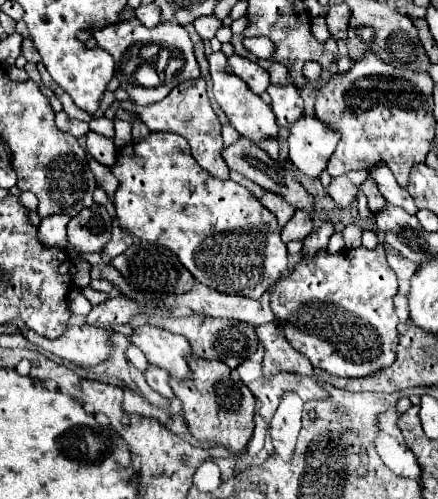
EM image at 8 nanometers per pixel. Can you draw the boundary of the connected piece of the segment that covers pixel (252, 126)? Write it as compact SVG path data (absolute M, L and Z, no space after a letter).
M212 52L208 56L208 62L210 62L210 76L212 76L212 82L214 82L214 98L216 98L218 106L224 110L224 114L228 116L230 124L240 132L240 136L250 138L254 142L268 138L268 136L276 138L278 126L276 126L276 118L274 118L272 108L258 94L254 94L246 86L246 82L242 82L234 74L226 72L226 56L222 52Z

